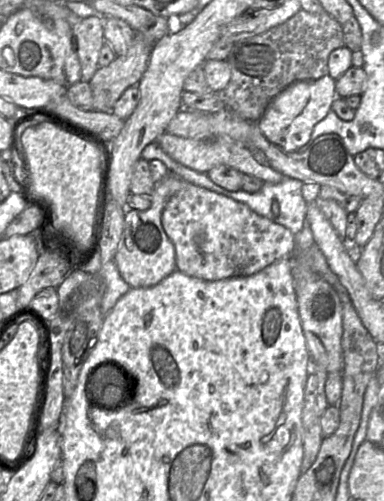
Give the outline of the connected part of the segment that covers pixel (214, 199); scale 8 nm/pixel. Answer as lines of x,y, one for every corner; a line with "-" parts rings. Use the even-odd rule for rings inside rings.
183,180
183,187
167,202
162,226
175,246
176,269
203,280
253,275
280,259
295,254
294,234
286,227
258,215
244,203

